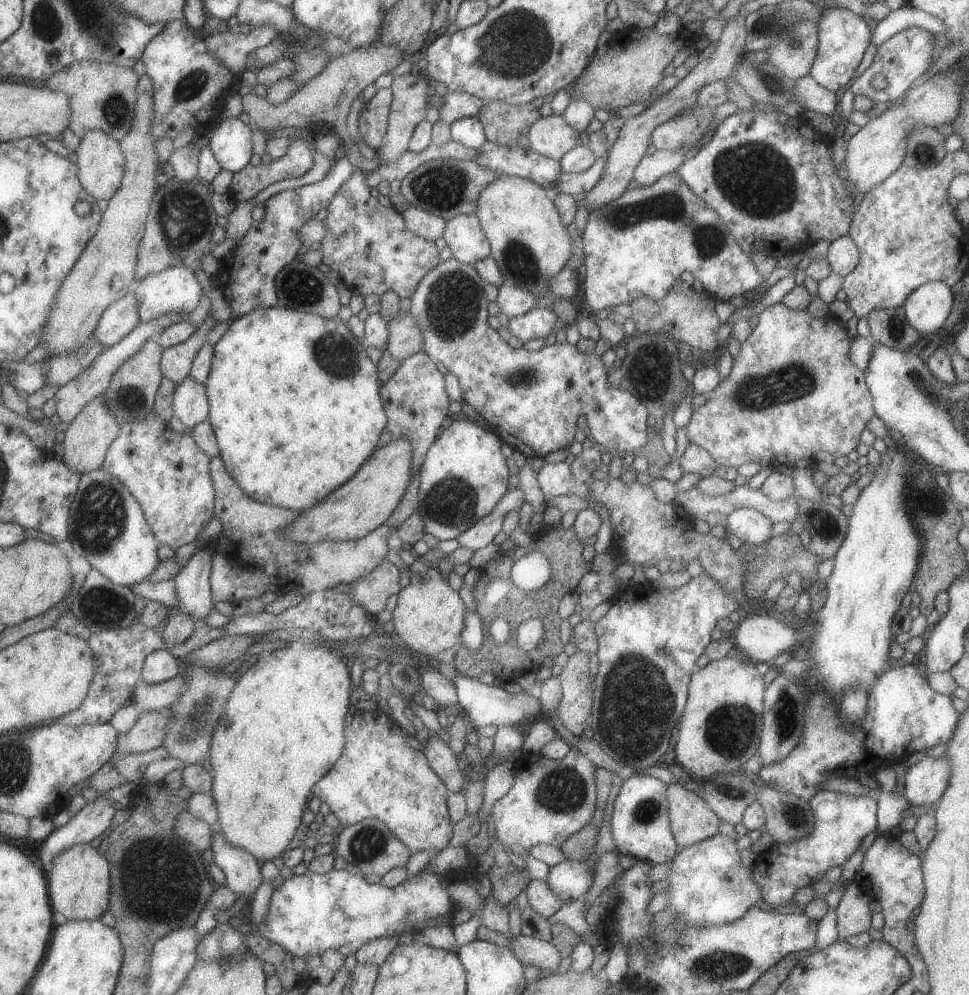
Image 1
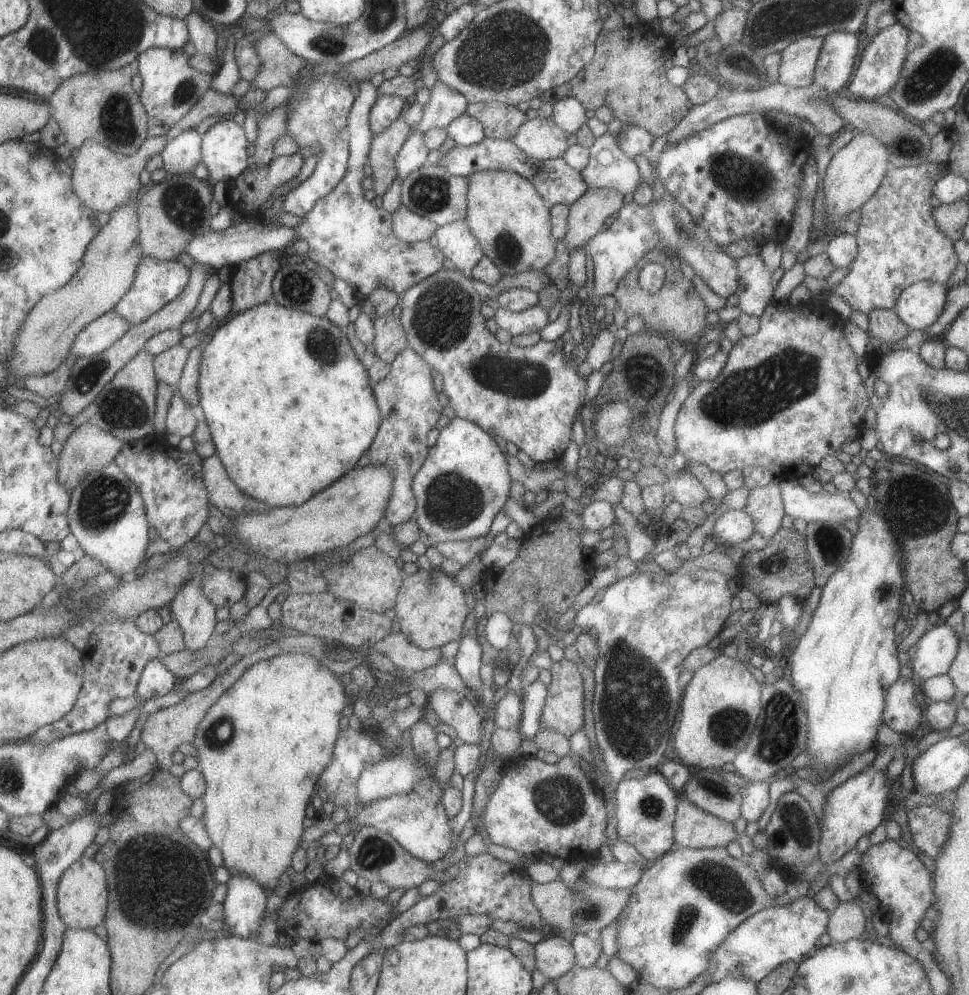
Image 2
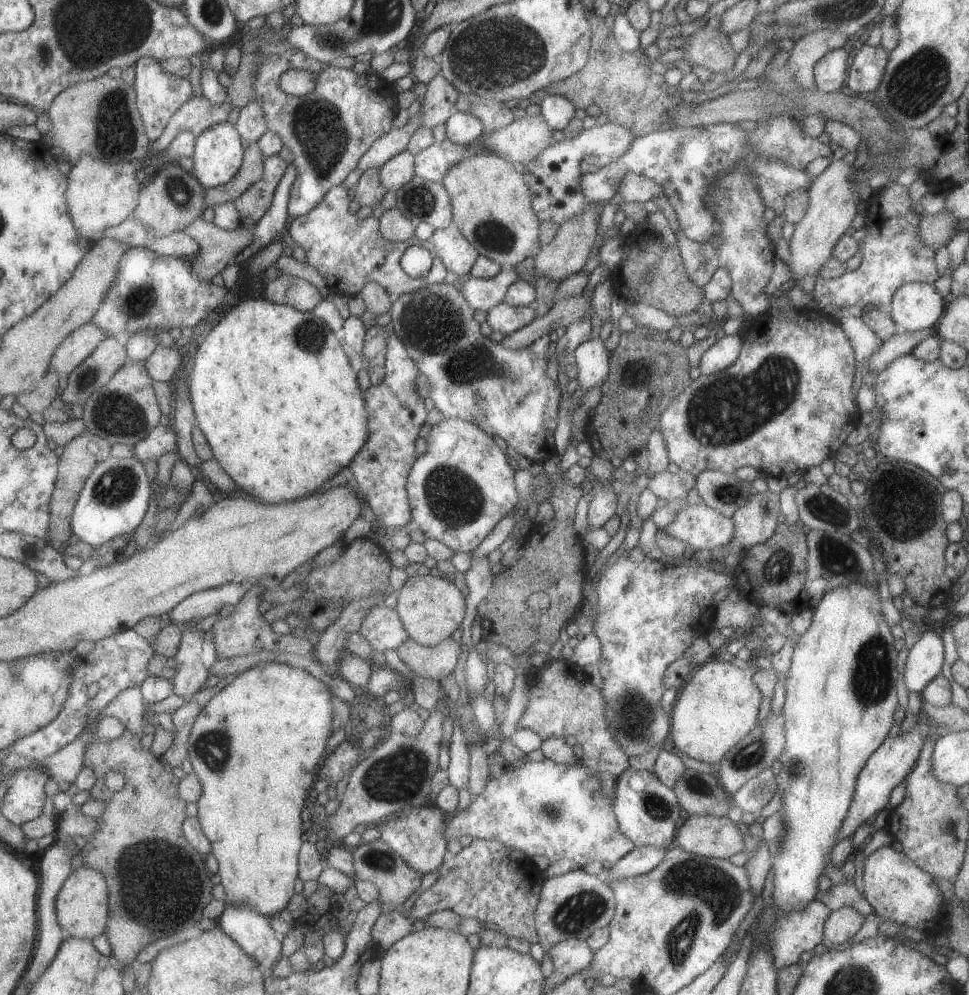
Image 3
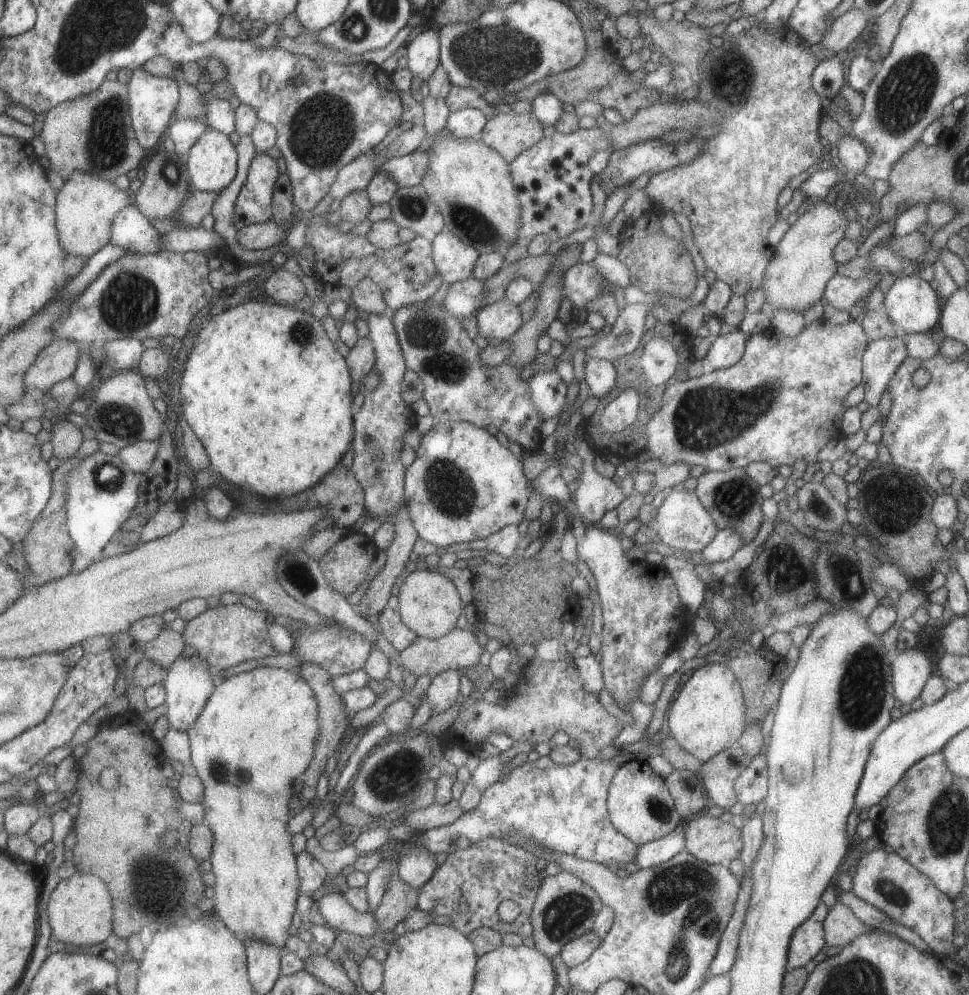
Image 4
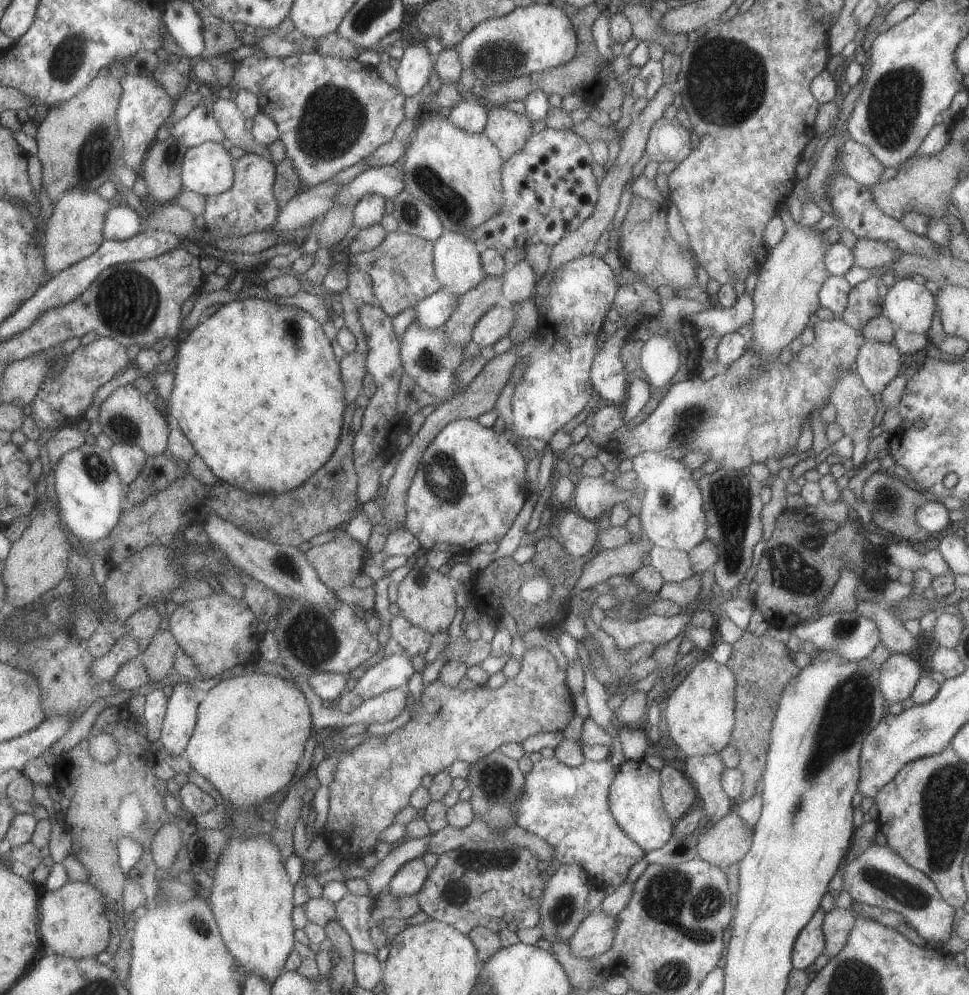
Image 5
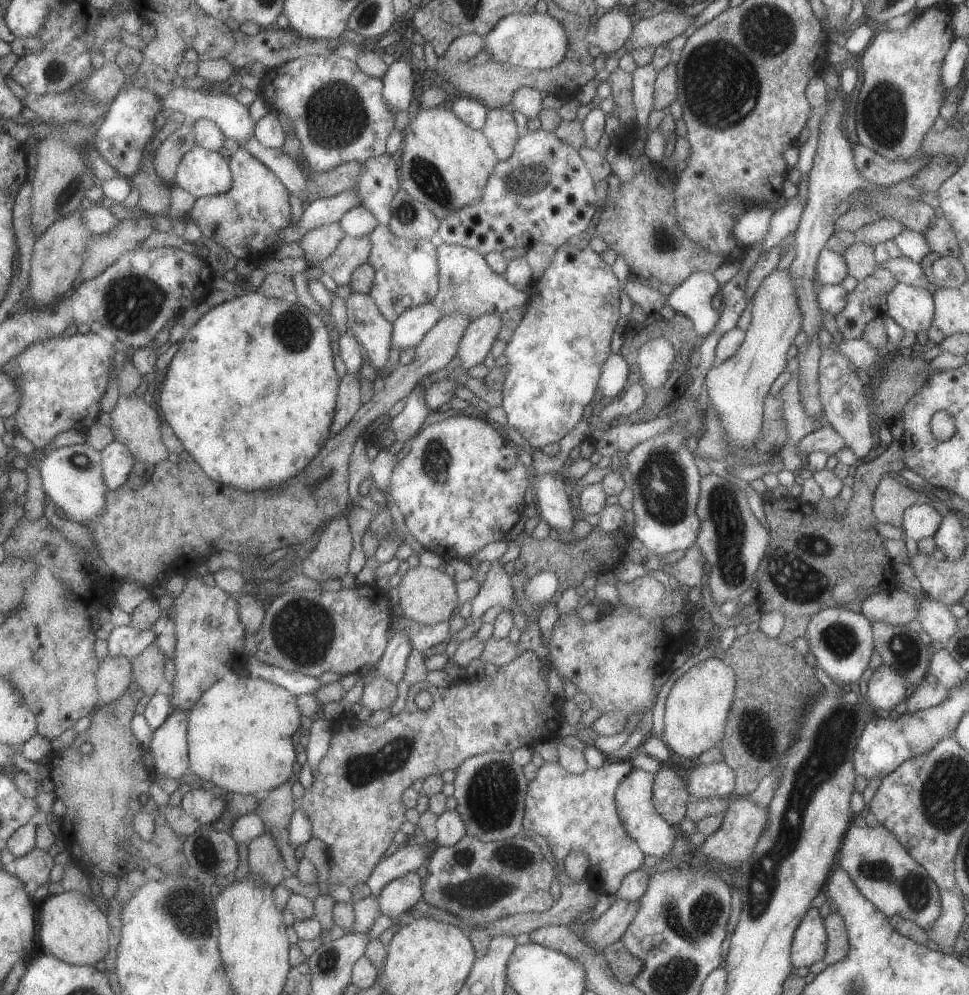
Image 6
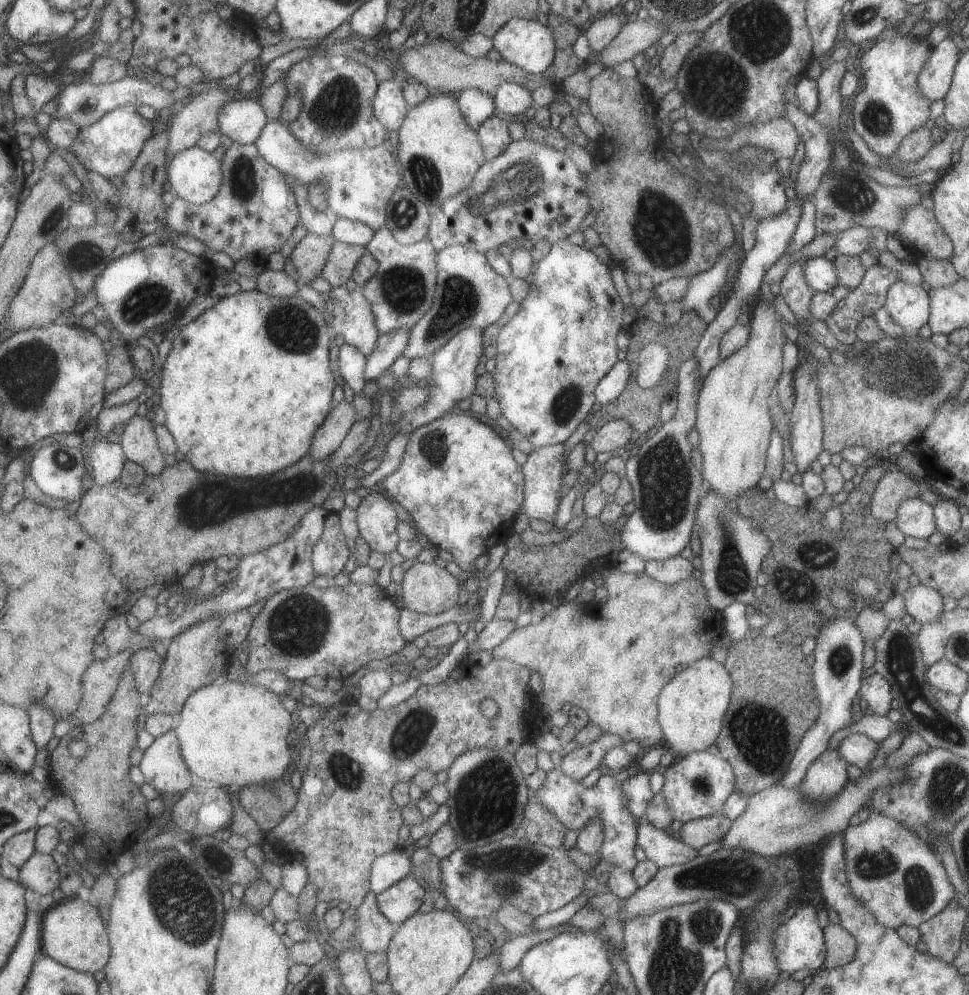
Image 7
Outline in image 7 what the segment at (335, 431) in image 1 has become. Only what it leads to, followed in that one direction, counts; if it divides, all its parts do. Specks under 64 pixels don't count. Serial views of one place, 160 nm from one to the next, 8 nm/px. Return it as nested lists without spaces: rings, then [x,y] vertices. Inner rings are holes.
[[[258,291],[237,292],[233,296],[222,297],[211,308],[199,314],[195,320],[180,327],[177,336],[173,338],[172,348],[161,363],[160,373],[161,393],[157,399],[165,415],[164,426],[171,434],[177,451],[185,456],[192,468],[205,475],[220,475],[228,478],[262,478],[297,463],[308,455],[311,440],[319,426],[325,421],[329,410],[333,407],[331,400],[334,389],[334,379],[329,368],[328,346],[335,335],[325,324],[323,313],[313,308],[298,296],[269,297]]]

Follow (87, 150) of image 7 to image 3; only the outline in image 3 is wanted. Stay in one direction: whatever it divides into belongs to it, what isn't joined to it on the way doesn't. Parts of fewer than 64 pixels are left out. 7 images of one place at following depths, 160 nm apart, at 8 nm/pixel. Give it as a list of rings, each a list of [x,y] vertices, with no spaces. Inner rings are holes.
[[[141,57],[134,64],[134,86],[136,107],[139,111],[146,137],[155,140],[165,128],[175,111],[193,97],[193,90],[187,77],[169,74],[163,70],[161,63],[151,57]]]

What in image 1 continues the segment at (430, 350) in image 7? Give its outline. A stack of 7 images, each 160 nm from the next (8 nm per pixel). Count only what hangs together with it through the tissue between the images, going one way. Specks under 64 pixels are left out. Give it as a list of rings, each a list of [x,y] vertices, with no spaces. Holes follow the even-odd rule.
[[[460,214],[446,220],[442,238],[455,260],[472,265],[491,256],[490,244],[477,215]]]

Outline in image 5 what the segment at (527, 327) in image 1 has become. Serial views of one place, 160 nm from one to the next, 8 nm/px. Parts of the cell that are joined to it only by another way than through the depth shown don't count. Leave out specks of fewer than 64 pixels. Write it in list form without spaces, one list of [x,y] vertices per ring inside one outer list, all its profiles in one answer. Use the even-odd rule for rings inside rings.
[[[495,305],[491,310],[483,313],[473,327],[470,339],[478,348],[492,346],[498,339],[508,336],[514,323],[514,314],[511,308],[506,309]]]

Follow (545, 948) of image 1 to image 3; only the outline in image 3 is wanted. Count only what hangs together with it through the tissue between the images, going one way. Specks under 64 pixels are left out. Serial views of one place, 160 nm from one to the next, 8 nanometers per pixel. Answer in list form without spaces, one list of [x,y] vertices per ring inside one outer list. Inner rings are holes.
[[[579,939],[558,942],[547,949],[546,955],[550,957],[554,970],[565,977],[585,969],[593,958],[587,943]]]

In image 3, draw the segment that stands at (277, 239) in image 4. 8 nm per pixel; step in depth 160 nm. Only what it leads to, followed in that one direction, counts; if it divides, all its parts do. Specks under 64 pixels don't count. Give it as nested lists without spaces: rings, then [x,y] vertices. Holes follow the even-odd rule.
[[[202,216],[192,220],[183,231],[199,243],[199,252],[189,262],[191,272],[201,281],[209,281],[231,265],[233,258],[253,240],[253,228],[241,225],[226,231],[205,221]]]

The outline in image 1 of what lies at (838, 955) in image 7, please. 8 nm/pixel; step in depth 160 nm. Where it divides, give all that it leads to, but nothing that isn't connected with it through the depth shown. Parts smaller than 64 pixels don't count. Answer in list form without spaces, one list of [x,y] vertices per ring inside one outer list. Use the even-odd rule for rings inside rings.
[[[853,880],[844,888],[834,909],[839,940],[866,932],[872,915],[868,905],[870,899]]]

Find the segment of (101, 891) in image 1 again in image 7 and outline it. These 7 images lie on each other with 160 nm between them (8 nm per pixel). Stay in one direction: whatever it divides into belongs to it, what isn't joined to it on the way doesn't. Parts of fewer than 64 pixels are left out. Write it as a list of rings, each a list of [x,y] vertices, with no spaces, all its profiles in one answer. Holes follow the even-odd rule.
[[[78,897],[61,899],[42,914],[41,952],[57,963],[77,972],[93,974],[103,970],[110,956],[108,934],[98,911]]]

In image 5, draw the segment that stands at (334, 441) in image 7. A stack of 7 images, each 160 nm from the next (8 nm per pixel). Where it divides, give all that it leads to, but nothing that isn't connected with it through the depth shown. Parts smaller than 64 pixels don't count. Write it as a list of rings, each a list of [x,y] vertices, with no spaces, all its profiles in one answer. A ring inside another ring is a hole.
[[[356,350],[344,353],[338,363],[344,384],[344,399],[348,405],[353,403],[362,390],[363,375],[366,373],[366,353]]]

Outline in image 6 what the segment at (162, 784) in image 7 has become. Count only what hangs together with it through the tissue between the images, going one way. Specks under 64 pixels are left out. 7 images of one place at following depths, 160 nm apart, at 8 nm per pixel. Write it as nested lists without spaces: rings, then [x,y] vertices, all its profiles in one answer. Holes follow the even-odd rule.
[[[172,709],[161,726],[153,730],[147,748],[154,758],[152,772],[175,780],[189,772],[186,741],[188,712],[185,709]]]

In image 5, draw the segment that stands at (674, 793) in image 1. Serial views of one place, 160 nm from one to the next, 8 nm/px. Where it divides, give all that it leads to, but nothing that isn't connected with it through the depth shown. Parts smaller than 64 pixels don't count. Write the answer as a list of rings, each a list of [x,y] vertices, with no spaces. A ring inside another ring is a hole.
[[[735,809],[714,823],[699,826],[699,830],[695,843],[696,856],[719,868],[739,862],[752,841],[752,829],[741,823]]]

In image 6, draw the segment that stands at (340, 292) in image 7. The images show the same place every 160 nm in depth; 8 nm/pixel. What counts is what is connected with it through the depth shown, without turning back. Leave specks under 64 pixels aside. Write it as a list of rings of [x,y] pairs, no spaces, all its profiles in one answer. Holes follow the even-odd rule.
[[[351,290],[344,300],[346,304],[346,324],[350,333],[363,348],[371,368],[383,370],[387,366],[391,346],[392,323],[375,306],[367,294]]]

